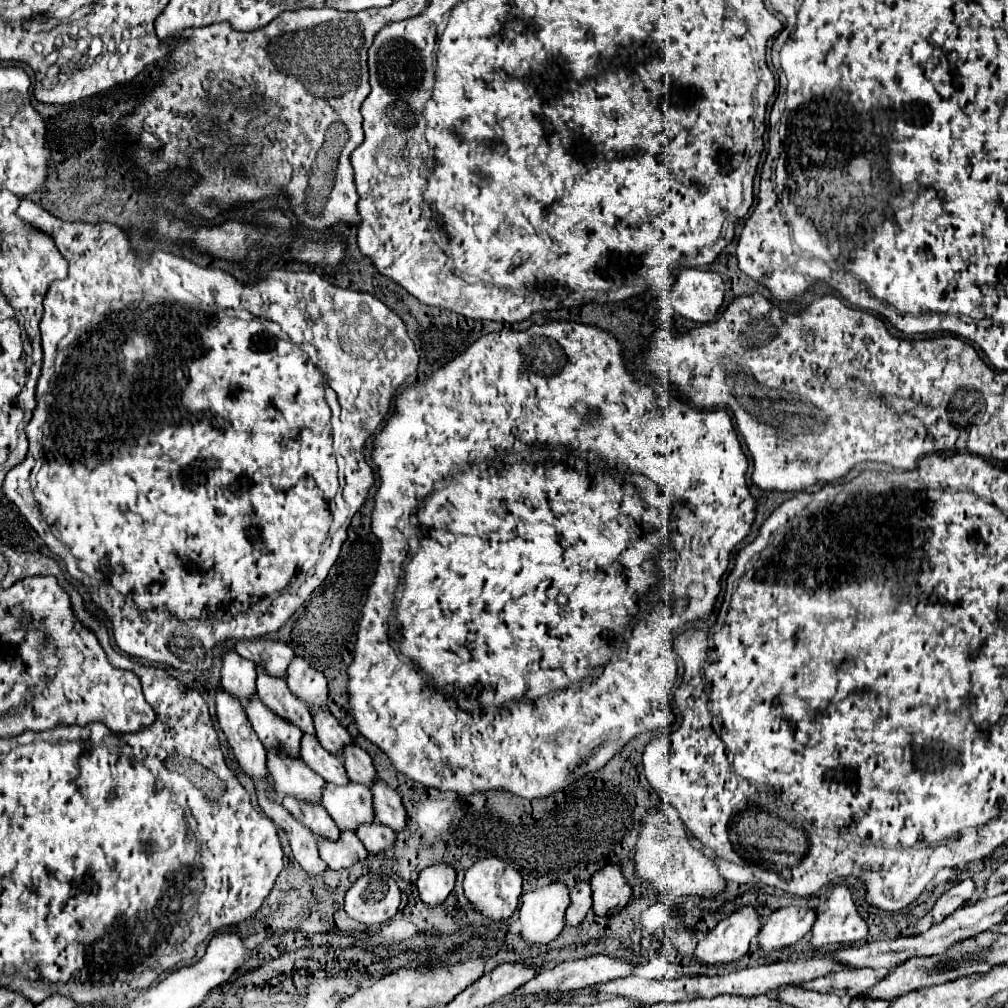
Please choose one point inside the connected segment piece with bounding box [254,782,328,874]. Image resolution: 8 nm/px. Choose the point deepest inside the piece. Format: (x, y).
(303, 842)

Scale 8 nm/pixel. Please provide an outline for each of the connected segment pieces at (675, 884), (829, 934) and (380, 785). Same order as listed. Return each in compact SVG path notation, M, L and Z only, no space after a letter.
M662 808L650 810L644 818L640 838L636 842L636 876L638 880L648 880L654 890L664 896L712 896L724 888L724 880L718 874L718 868L712 860L704 858L698 850L694 850L688 842L688 834L682 828L674 828L668 824Z
M838 886L828 896L824 910L818 912L818 920L812 926L812 948L824 948L828 944L850 944L866 938L868 924L858 914L858 906L848 886Z
M376 778L370 786L372 790L372 802L376 808L376 820L390 826L394 832L400 832L404 828L406 810L402 806L402 798L396 790L392 790L384 780Z

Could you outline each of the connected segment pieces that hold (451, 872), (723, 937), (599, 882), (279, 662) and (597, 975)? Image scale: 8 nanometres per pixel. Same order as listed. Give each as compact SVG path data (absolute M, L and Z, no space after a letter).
M438 862L438 864L432 864L432 866L424 868L418 874L416 884L418 884L420 898L426 904L434 906L434 904L440 904L440 902L446 900L446 896L454 888L454 882L456 882L456 870L450 864Z
M740 906L702 940L696 948L696 958L702 964L728 964L742 958L750 940L760 932L762 920L754 906Z
M608 864L600 868L596 874L592 874L590 884L594 900L592 910L598 916L610 916L620 912L632 896L632 886L626 882L620 864Z
M254 638L254 640L240 640L236 642L234 650L252 662L260 662L266 666L266 670L274 676L284 676L290 660L294 658L294 652L280 640L270 638Z
M596 954L596 956L588 956L582 960L572 960L572 962L560 962L552 968L542 968L528 984L524 984L514 996L520 994L540 994L540 992L572 992L572 990L580 990L580 988L590 988L594 984L600 982L610 982L616 978L626 978L634 974L636 964L616 958L616 956L606 956L606 954Z

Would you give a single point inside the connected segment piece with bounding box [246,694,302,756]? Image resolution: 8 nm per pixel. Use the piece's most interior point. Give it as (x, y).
(275, 733)

